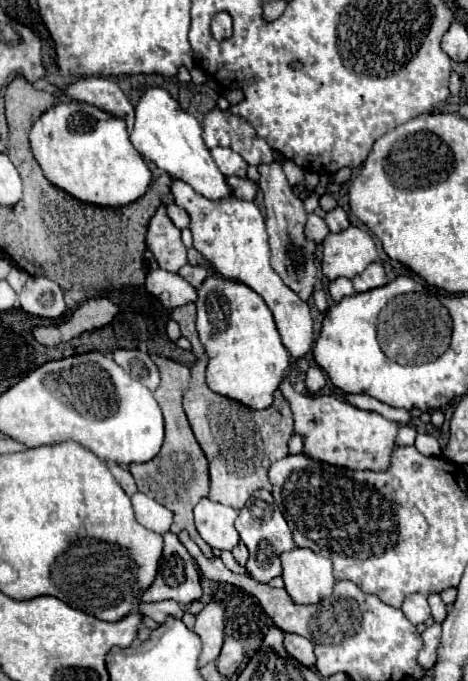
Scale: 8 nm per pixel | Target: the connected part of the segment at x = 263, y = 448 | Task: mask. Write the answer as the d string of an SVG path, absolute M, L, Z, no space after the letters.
M188 303L188 305L176 307L172 311L172 319L180 323L182 335L192 343L192 351L198 357L198 361L192 365L190 385L184 391L184 411L208 459L208 469L210 469L210 495L208 497L216 503L230 505L236 511L240 511L254 491L272 489L270 479L268 479L268 469L274 461L284 459L288 455L288 441L294 433L292 411L288 407L286 397L280 391L276 391L274 403L268 409L264 409L264 415L260 415L260 431L256 431L256 423L252 423L252 415L248 415L246 405L214 393L206 385L208 355L194 327L196 305Z

